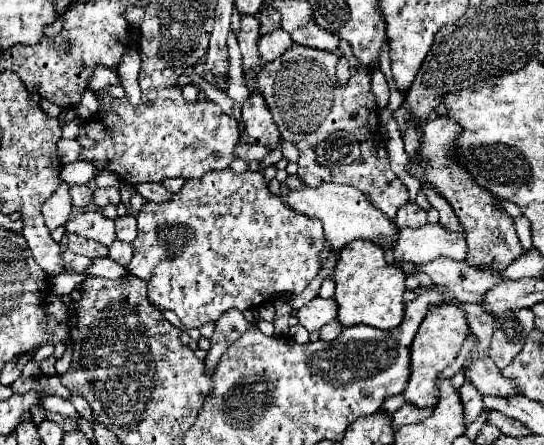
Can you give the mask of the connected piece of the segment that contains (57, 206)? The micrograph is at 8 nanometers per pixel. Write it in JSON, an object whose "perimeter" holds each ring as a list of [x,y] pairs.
{"perimeter":[[[60,183],[56,193],[44,203],[46,227],[56,229],[56,227],[64,225],[70,217],[70,211],[72,211],[72,199],[68,197],[68,185]]]}

